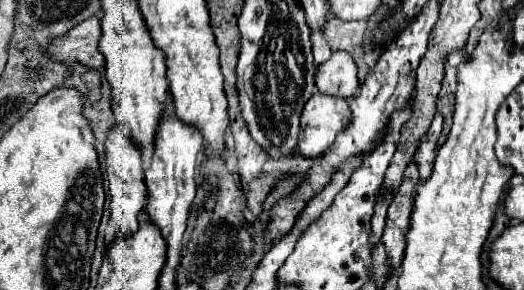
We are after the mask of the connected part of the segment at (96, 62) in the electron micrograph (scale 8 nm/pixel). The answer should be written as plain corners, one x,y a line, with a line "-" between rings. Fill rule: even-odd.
94,16
74,26
64,36
52,40
46,46
46,52
56,62
64,62
64,64
78,62
78,64
84,64
86,68
102,68
104,58
98,52
100,36
102,36
100,20

